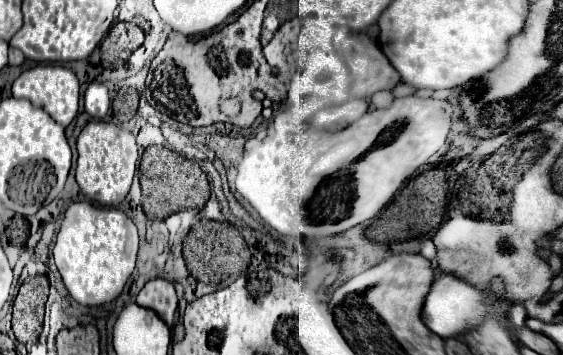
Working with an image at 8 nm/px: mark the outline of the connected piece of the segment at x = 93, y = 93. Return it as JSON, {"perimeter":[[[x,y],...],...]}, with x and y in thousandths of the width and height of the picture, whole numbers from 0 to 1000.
{"perimeter":[[[163,231],[149,265],[153,315],[167,332],[185,332],[195,310],[195,265],[181,231]]]}

